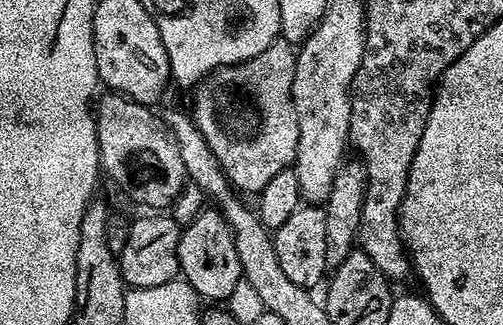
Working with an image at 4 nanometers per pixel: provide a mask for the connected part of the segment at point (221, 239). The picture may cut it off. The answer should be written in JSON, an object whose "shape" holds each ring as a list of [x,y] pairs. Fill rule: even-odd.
{"shape":[[[206,209],[195,217],[195,221],[181,227],[179,241],[180,274],[185,282],[197,290],[202,300],[228,300],[229,294],[237,283],[242,282],[243,276],[239,265],[239,253],[235,253],[235,237],[227,221],[216,209]]]}

